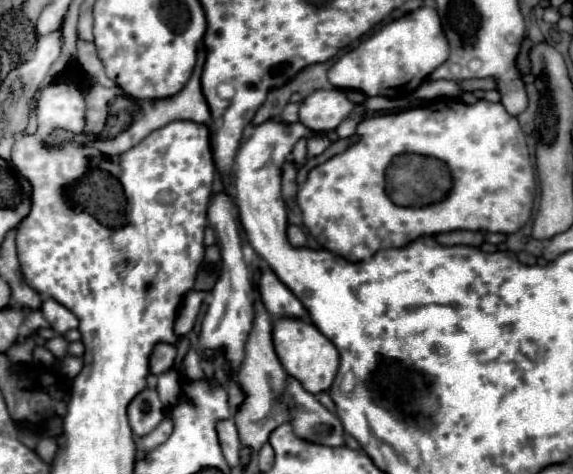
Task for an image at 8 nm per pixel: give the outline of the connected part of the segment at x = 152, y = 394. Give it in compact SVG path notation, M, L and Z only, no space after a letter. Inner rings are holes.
M142 390L128 406L128 418L132 432L136 436L150 434L164 420L164 404L158 398L156 390ZM148 404L148 410L144 410Z

